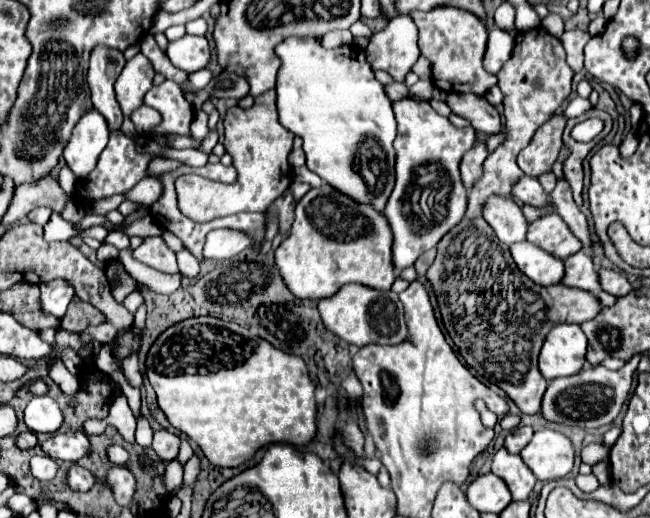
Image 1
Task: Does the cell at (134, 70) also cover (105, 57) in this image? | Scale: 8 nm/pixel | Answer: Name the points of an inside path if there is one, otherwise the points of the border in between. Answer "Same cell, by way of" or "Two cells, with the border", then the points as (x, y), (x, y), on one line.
Two cells, with the border (123, 117), (123, 112), (116, 96), (115, 83), (127, 62)

